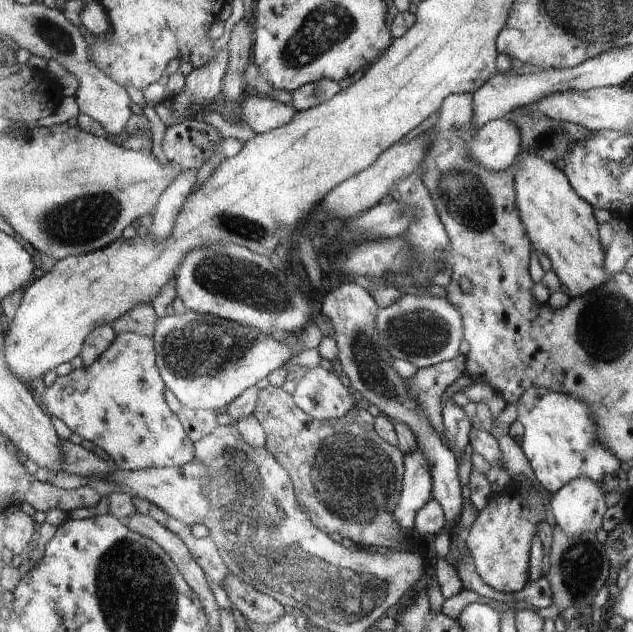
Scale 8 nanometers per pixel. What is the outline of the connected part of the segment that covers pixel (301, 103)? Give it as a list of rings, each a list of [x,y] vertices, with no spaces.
[[[323,78],[318,82],[305,84],[292,92],[292,105],[297,111],[306,110],[321,102],[330,101],[340,91],[338,82]]]

